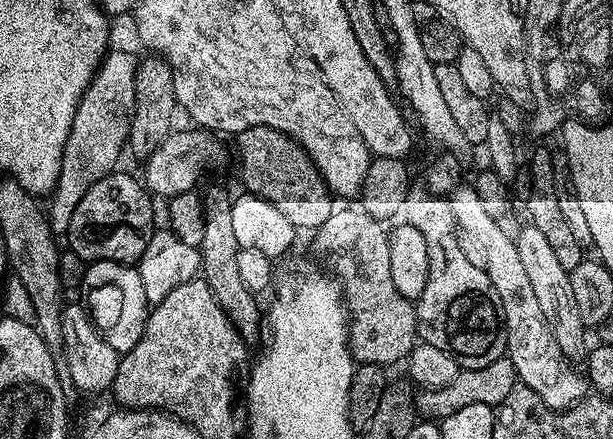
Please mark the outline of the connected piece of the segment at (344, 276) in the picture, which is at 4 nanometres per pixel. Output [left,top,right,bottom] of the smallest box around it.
[314,205,417,365]

